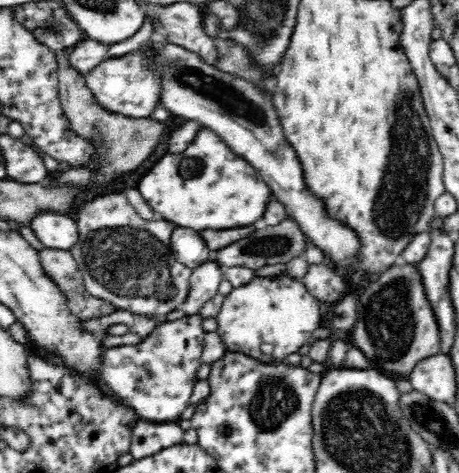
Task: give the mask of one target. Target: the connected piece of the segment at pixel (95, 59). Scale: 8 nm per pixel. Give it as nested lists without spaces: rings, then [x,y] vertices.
[[[90,37],[74,45],[69,51],[70,65],[84,76],[99,66],[107,56],[111,47],[110,43],[100,43]]]

